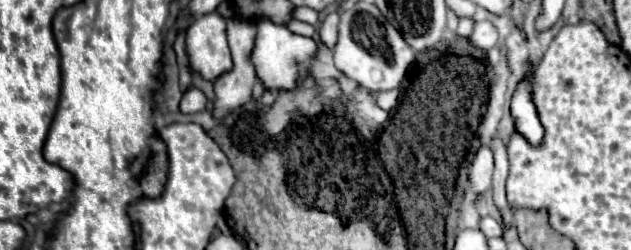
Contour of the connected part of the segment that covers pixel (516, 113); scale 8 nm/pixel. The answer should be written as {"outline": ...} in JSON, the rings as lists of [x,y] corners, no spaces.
{"outline":[[[528,74],[512,98],[512,116],[516,118],[516,128],[536,146],[536,142],[544,136],[544,128],[540,126],[536,106],[532,106],[532,86],[532,74]]]}

